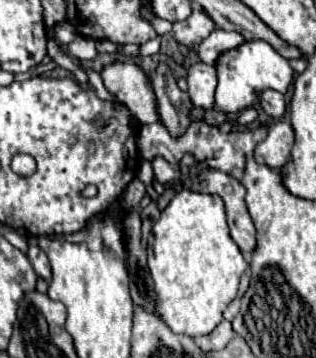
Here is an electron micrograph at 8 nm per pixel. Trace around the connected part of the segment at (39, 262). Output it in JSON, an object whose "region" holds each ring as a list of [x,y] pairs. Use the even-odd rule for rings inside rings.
{"region":[[[32,245],[32,247],[30,247],[28,259],[30,259],[34,271],[38,273],[38,277],[42,277],[42,279],[46,279],[46,281],[52,279],[52,271],[50,271],[50,265],[48,265],[48,257],[46,257],[46,253],[44,253],[38,245]]]}

